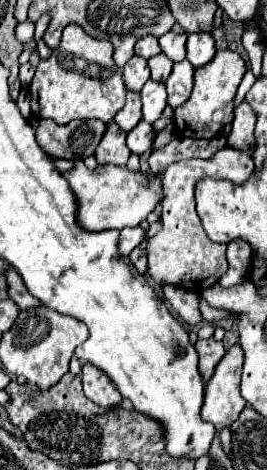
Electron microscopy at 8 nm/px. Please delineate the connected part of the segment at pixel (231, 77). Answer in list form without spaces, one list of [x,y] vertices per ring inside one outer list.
[[[231,49],[217,51],[215,57],[195,69],[195,85],[189,95],[189,99],[175,109],[175,129],[177,135],[181,137],[201,137],[201,139],[211,139],[221,133],[225,125],[233,121],[233,99],[237,93],[237,87],[245,75],[247,67],[245,61],[239,53]]]

